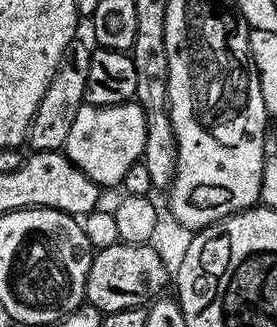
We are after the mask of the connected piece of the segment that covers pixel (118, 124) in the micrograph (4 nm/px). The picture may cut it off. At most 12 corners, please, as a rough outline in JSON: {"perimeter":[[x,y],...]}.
{"perimeter":[[83,105],[65,153],[100,186],[140,161],[145,112]]}

